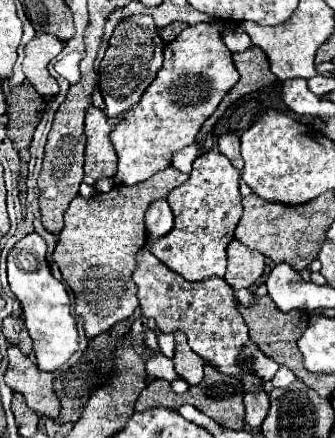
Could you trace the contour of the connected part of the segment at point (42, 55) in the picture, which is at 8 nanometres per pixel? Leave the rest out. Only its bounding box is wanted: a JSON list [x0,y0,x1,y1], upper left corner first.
[23,34,63,96]

